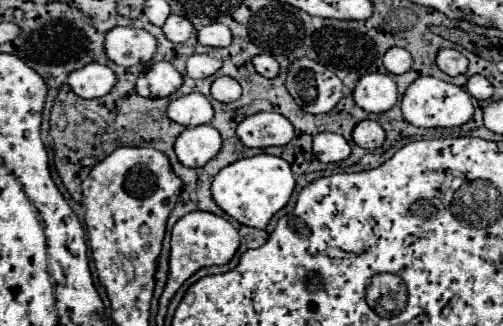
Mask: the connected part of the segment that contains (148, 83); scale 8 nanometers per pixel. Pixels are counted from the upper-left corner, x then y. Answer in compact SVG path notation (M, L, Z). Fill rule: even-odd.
M168 61L152 63L138 77L136 93L142 97L170 97L182 85L182 73Z

